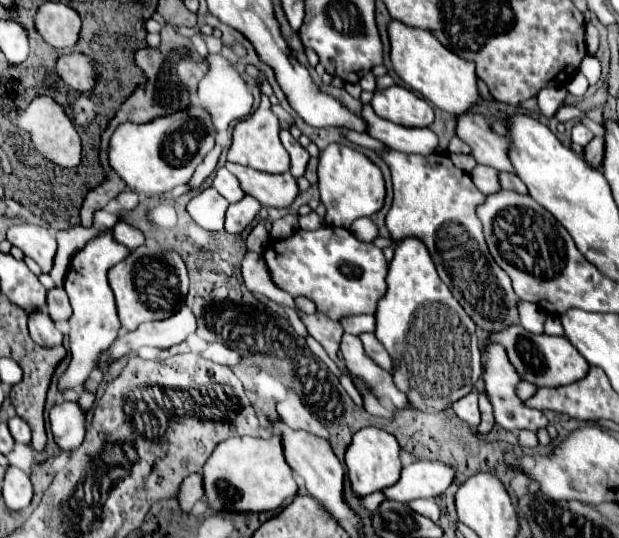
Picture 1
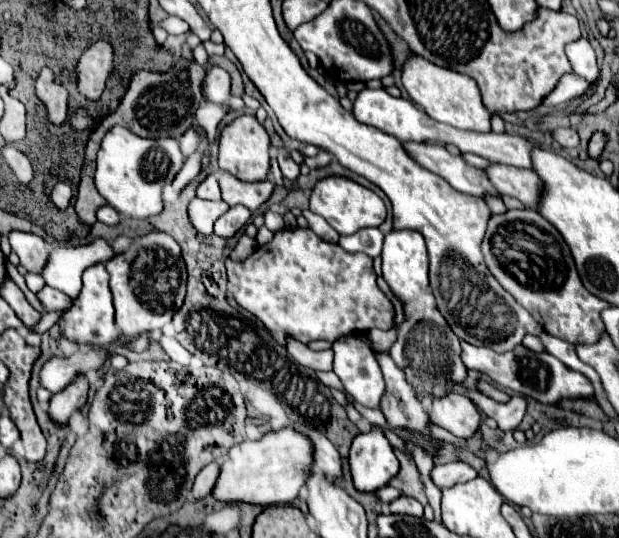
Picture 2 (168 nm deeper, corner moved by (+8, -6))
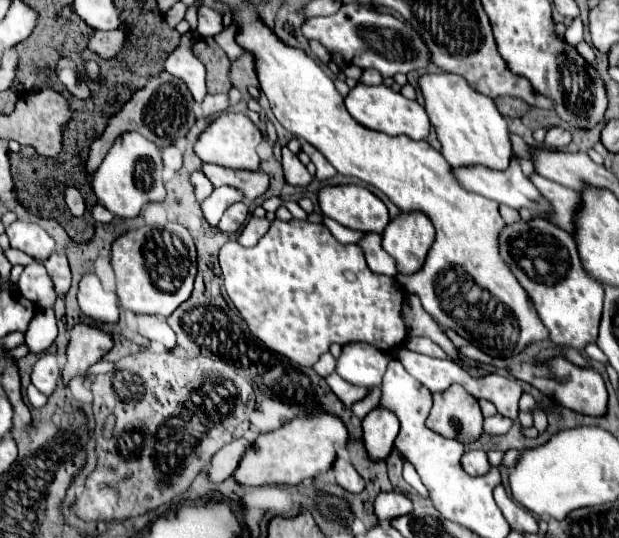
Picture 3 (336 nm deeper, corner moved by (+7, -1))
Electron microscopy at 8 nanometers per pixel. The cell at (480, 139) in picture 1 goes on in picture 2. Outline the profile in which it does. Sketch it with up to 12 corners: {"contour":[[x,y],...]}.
{"contour":[[491,162],[499,194],[537,208],[541,182],[533,170]]}

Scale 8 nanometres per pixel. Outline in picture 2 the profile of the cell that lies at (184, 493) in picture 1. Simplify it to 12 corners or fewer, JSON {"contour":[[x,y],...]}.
{"contour":[[219,462],[197,474],[193,498],[201,500],[211,494],[217,476]]}

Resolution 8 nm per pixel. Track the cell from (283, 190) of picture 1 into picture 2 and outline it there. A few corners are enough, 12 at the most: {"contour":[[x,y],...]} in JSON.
{"contour":[[219,174],[221,196],[229,206],[255,212],[275,190],[271,180],[243,182]]}

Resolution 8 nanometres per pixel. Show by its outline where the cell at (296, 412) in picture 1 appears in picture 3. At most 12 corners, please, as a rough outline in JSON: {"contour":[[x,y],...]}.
{"contour":[[334,461],[336,483],[348,493],[362,493],[364,479],[350,461]]}

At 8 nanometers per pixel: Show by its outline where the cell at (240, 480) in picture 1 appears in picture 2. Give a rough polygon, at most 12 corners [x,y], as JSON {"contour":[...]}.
{"contour":[[293,428],[229,450],[211,496],[291,504],[311,468]]}

